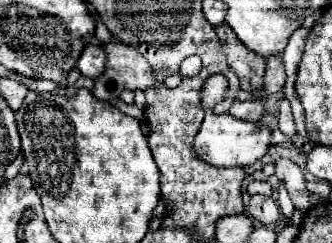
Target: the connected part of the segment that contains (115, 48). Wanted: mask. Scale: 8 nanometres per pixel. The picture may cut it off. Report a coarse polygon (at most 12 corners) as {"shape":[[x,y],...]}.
{"shape":[[112,38],[106,70],[94,80],[100,100],[154,86],[148,62]]}

